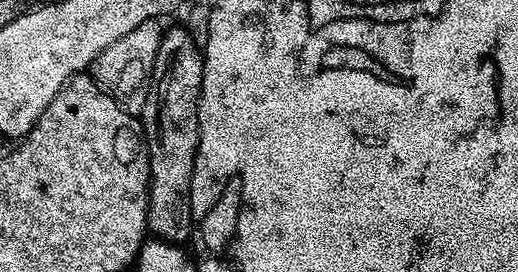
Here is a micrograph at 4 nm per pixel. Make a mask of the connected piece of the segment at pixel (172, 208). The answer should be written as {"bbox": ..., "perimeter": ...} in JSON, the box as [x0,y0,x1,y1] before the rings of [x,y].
{"bbox":[142,27,204,243],"perimeter":[[[184,27],[163,30],[158,47],[158,55],[152,68],[152,82],[148,85],[148,94],[142,114],[144,144],[148,147],[148,233],[165,243],[184,243],[191,238],[194,214],[190,203],[194,159],[200,142],[200,92],[204,74],[204,55],[195,45]]]}

